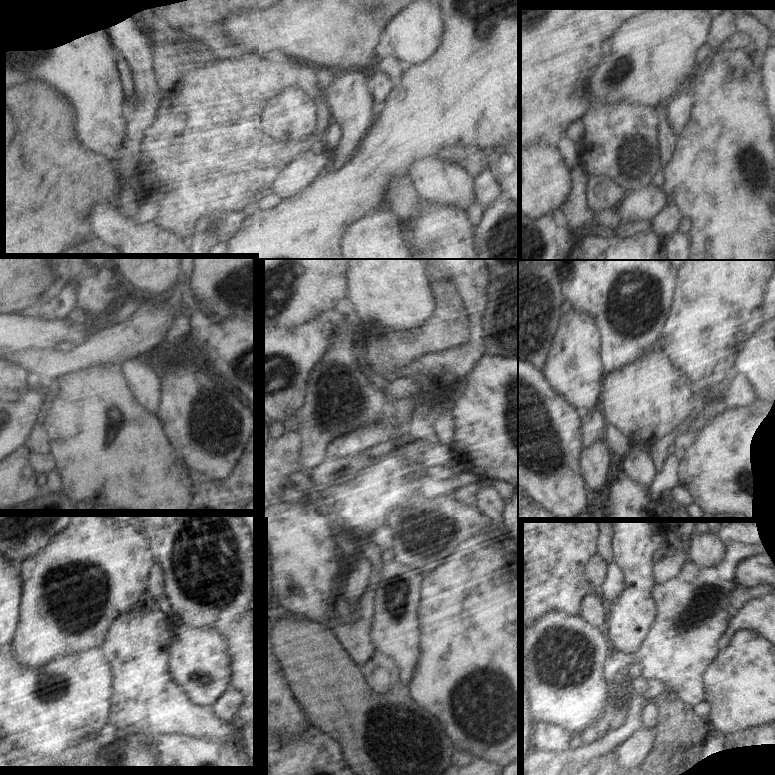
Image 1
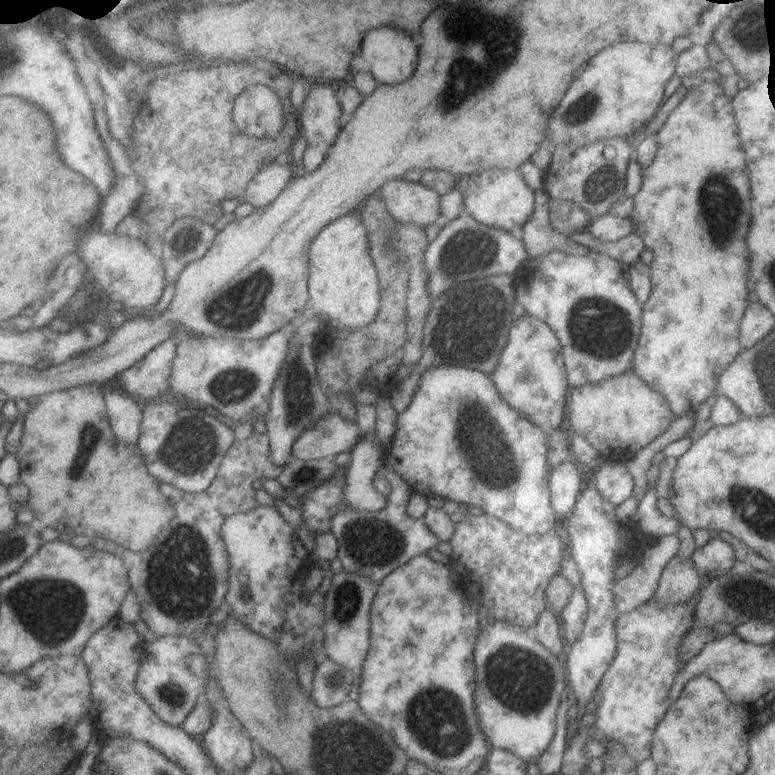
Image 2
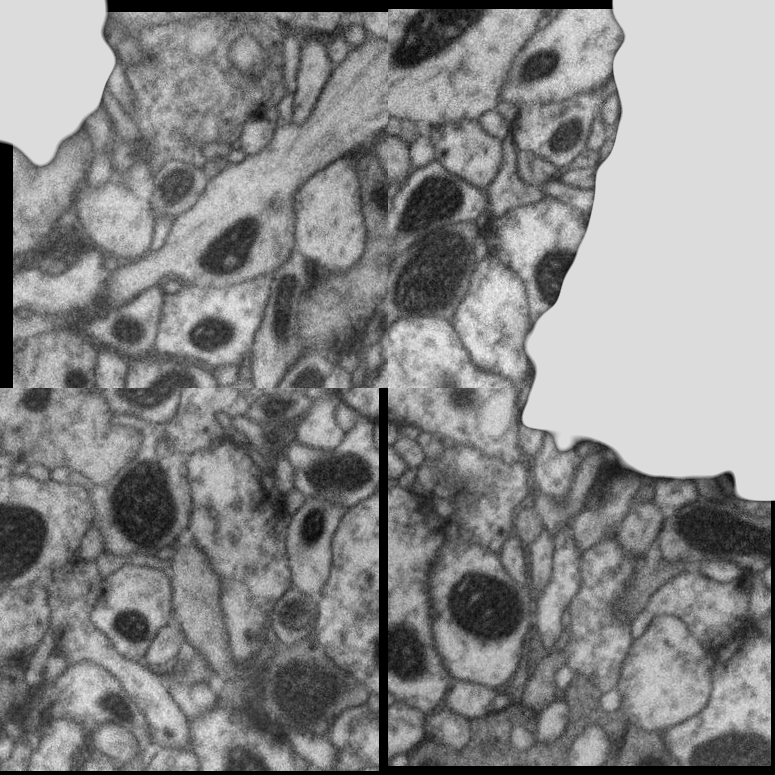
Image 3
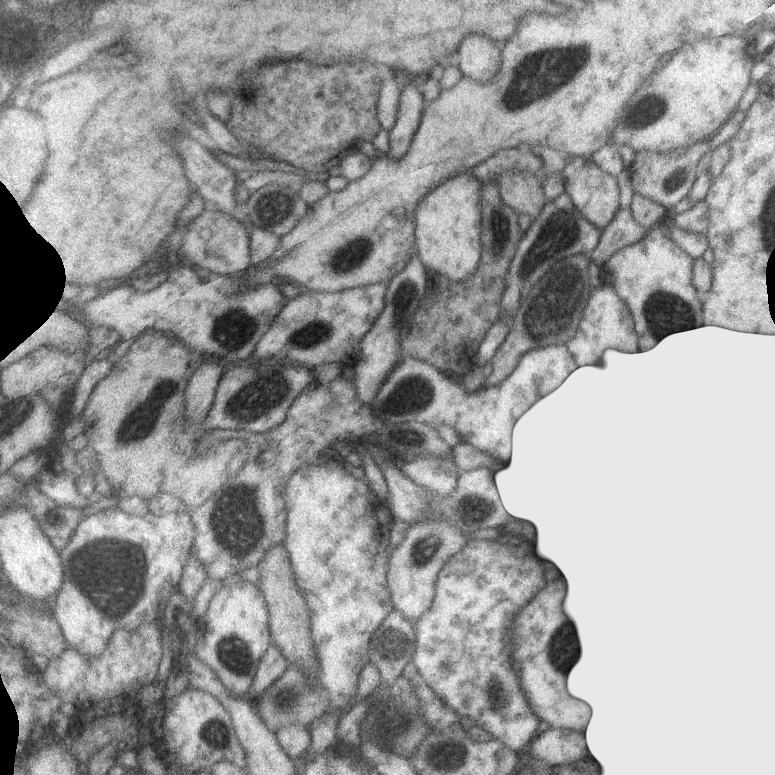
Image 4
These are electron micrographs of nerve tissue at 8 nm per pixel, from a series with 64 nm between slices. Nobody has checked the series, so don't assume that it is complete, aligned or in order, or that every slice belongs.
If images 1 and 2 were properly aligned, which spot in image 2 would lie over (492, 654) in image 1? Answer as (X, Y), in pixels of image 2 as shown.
(444, 672)

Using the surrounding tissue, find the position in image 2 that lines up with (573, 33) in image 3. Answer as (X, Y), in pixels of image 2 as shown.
(605, 83)

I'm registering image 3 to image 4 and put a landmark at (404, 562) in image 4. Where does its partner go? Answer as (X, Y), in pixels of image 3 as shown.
(303, 531)

